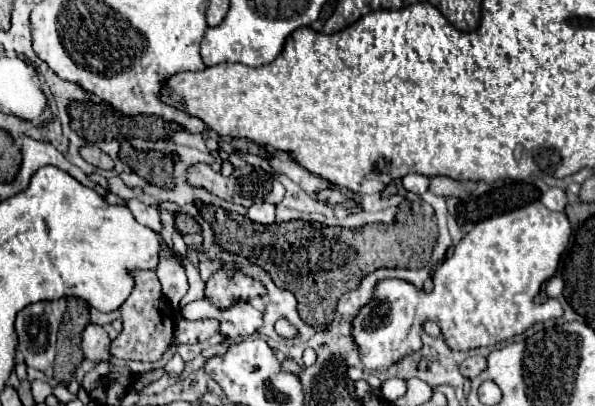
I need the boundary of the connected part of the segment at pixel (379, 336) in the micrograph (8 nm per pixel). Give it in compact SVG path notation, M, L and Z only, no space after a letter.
M529 182L477 184L475 192L471 192L469 210L467 210L467 220L475 220L477 226L467 236L463 236L455 244L453 254L437 266L437 270L433 272L433 292L429 294L425 294L423 290L419 292L415 286L397 279L385 279L377 284L375 298L353 320L353 336L355 342L359 344L361 360L365 362L367 368L385 370L391 362L399 362L403 356L419 350L421 348L419 332L427 318L439 324L447 346L463 346L463 350L473 350L479 346L495 346L517 334L523 334L529 326L537 322L563 315L563 309L556 299L548 298L545 303L535 304L533 307L533 298L539 294L541 286L555 274L559 258L571 236L571 224L563 212L551 212L541 202L531 202L523 206L525 184Z

